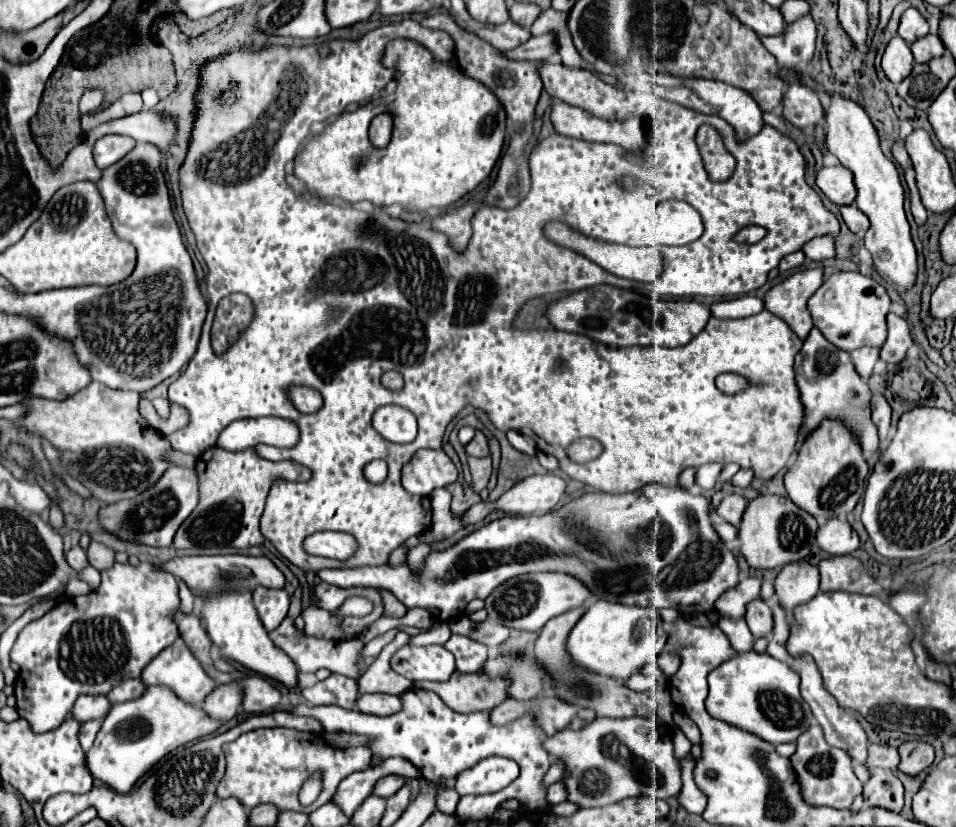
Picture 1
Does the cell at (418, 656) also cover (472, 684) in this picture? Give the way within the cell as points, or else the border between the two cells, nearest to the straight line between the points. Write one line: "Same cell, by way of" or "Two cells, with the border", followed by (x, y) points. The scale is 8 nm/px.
Two cells, with the border (414, 682), (447, 681), (447, 679), (449, 679), (449, 677), (451, 677), (451, 675), (456, 670)

